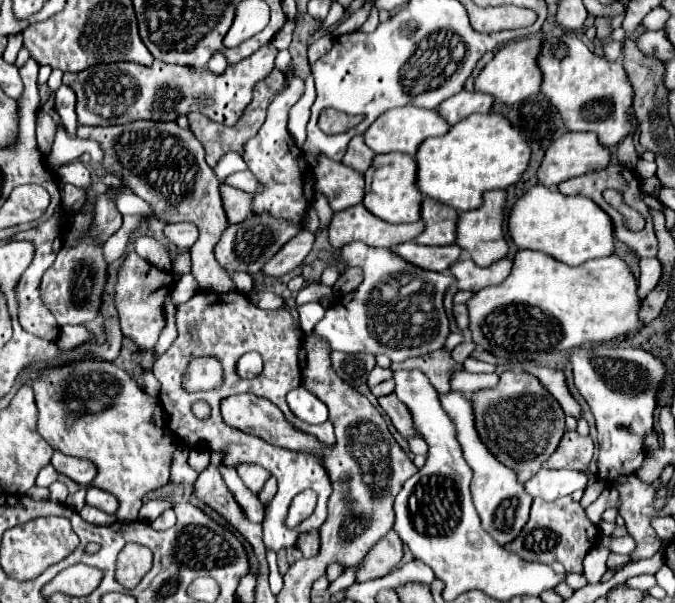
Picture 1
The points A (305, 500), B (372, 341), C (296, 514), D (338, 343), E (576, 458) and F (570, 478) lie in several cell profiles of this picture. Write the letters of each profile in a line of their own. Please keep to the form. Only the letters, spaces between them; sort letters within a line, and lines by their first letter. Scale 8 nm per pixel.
A C
B D
E
F

